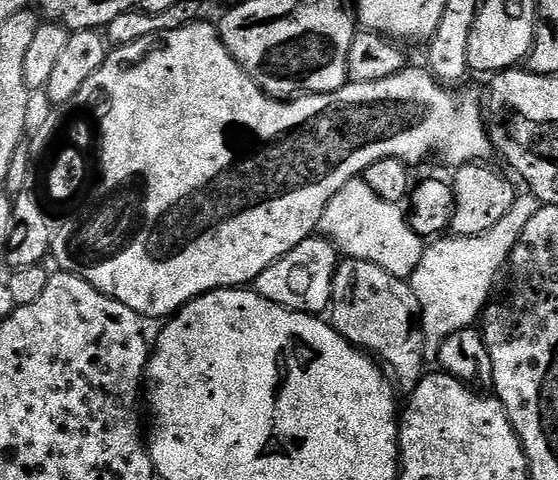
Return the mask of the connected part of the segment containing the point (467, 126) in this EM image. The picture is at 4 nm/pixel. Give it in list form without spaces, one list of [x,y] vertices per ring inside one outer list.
[[[195,22],[193,24],[185,24],[180,30],[172,30],[171,32],[161,33],[153,41],[154,49],[143,58],[139,64],[134,64],[131,68],[126,68],[126,55],[128,55],[125,48],[114,48],[113,51],[107,55],[106,61],[100,66],[100,70],[96,70],[96,74],[92,74],[92,78],[88,78],[88,82],[84,82],[84,86],[80,90],[80,94],[76,94],[78,100],[82,100],[82,104],[86,104],[86,100],[90,100],[90,104],[94,104],[94,108],[102,108],[102,122],[103,131],[106,132],[106,161],[107,171],[114,168],[114,172],[122,172],[122,168],[130,168],[130,160],[134,160],[134,168],[146,168],[146,172],[150,172],[150,224],[146,224],[146,232],[139,236],[137,244],[134,248],[130,248],[130,252],[126,252],[126,256],[118,256],[118,260],[114,260],[114,264],[102,264],[102,268],[98,268],[98,272],[90,272],[90,277],[86,279],[89,284],[96,290],[100,290],[105,296],[110,296],[116,302],[124,302],[124,306],[128,306],[128,310],[136,310],[136,314],[143,318],[149,316],[162,316],[161,318],[169,318],[178,311],[179,308],[189,304],[190,301],[195,300],[197,296],[201,296],[204,292],[214,292],[217,288],[237,288],[239,286],[253,285],[254,281],[258,279],[258,275],[264,270],[268,270],[268,266],[272,266],[284,254],[288,254],[296,246],[300,246],[300,242],[310,239],[315,235],[320,218],[324,214],[324,206],[328,206],[328,202],[332,198],[332,194],[336,194],[342,189],[350,180],[357,180],[367,170],[368,166],[372,166],[372,162],[380,162],[384,158],[396,158],[402,160],[407,166],[415,166],[421,160],[426,160],[430,155],[439,156],[446,164],[454,164],[453,166],[461,166],[464,164],[476,164],[479,162],[489,161],[492,153],[492,141],[487,128],[482,120],[478,117],[478,96],[474,92],[453,92],[453,87],[447,86],[443,81],[439,80],[433,72],[427,70],[425,67],[413,68],[407,66],[401,72],[392,74],[392,78],[384,78],[380,82],[364,82],[363,84],[356,84],[347,82],[343,88],[335,92],[325,92],[319,96],[313,94],[303,94],[297,98],[291,98],[287,101],[279,100],[276,96],[267,96],[264,89],[255,82],[246,71],[239,66],[236,58],[224,46],[219,29],[214,28],[210,24],[202,24],[203,22]]]

